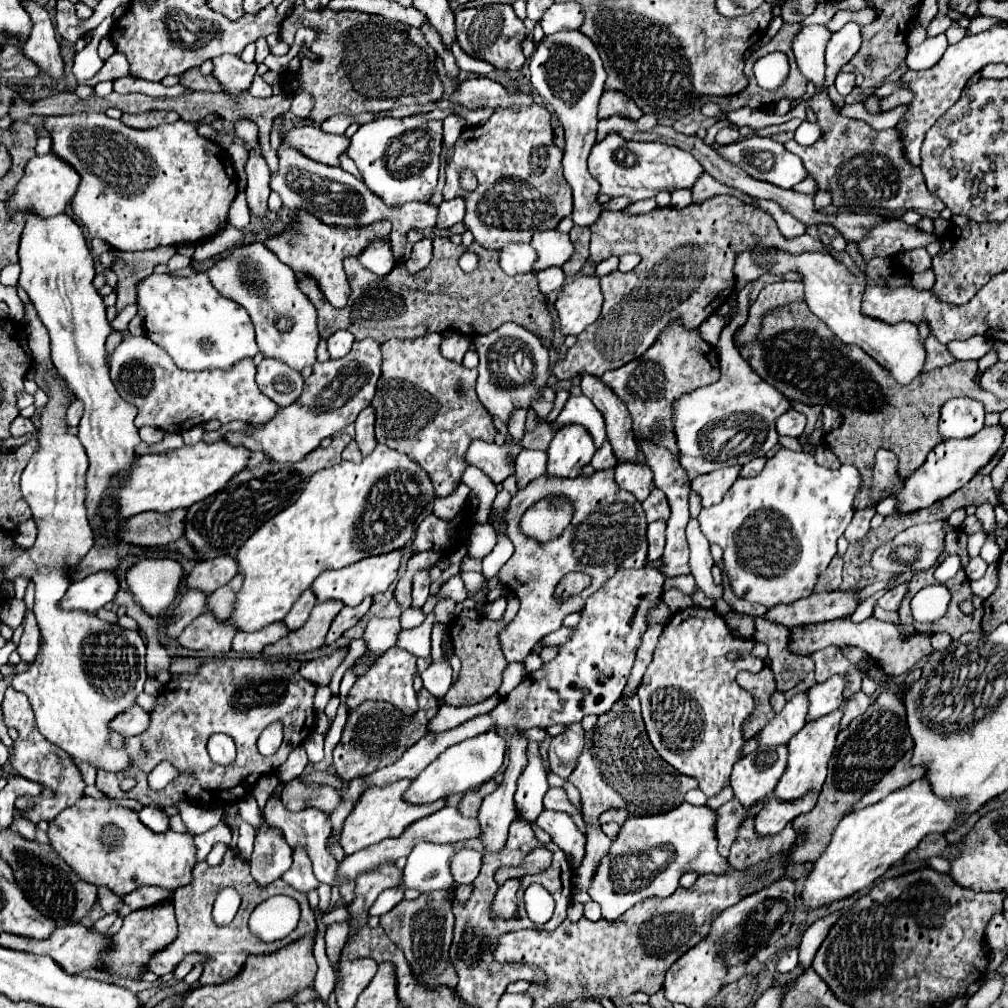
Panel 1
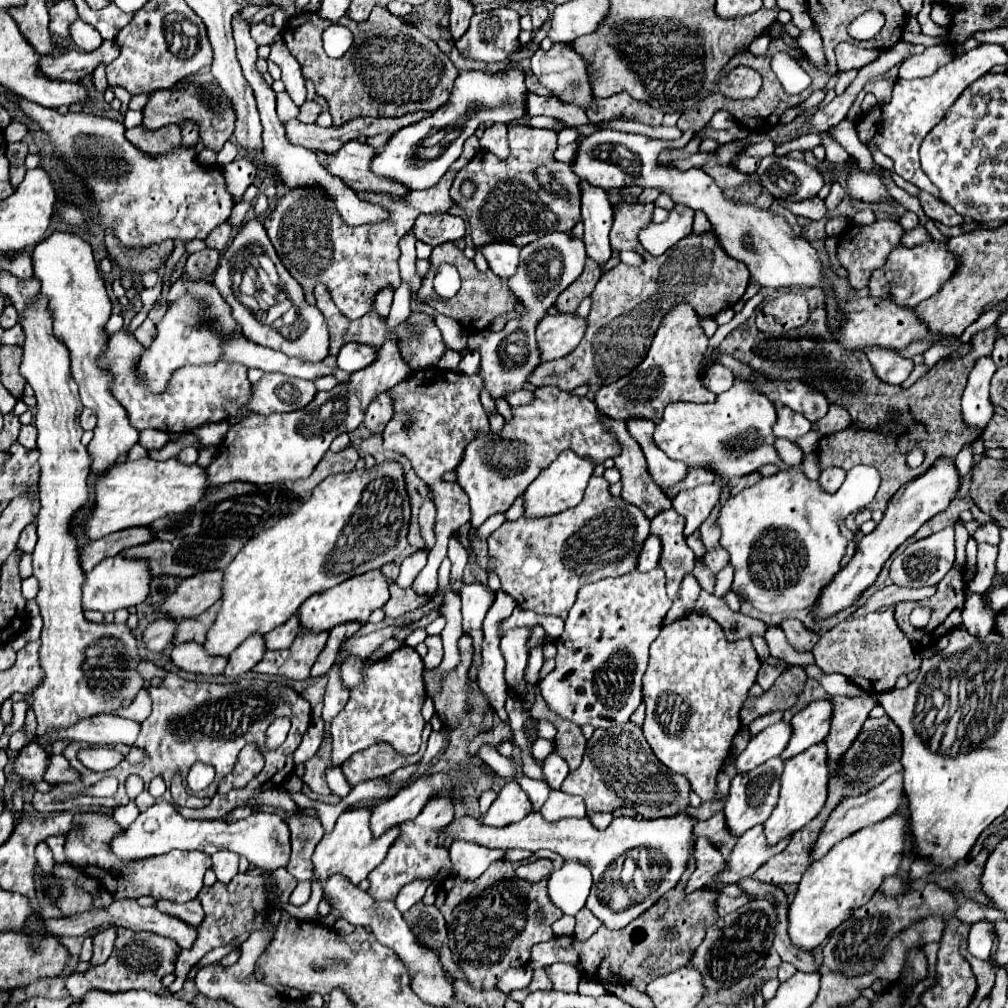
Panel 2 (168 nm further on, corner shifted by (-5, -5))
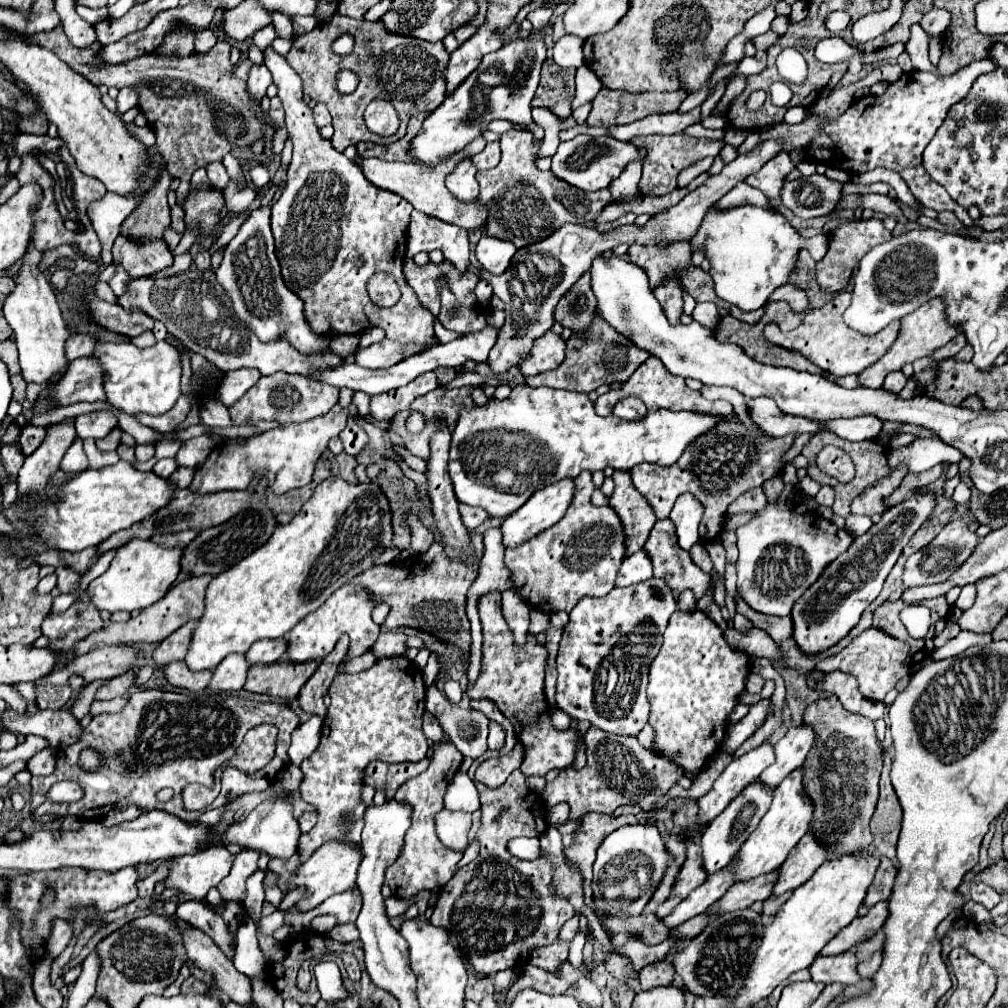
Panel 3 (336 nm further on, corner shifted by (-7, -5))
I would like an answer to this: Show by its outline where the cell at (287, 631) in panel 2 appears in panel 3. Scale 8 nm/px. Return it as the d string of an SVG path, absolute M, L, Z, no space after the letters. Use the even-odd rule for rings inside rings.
M279 638L279 640L259 640L247 650L245 658L247 658L249 668L257 666L257 664L259 666L271 666L271 664L279 662L285 656L285 652L287 652L287 642L283 638Z

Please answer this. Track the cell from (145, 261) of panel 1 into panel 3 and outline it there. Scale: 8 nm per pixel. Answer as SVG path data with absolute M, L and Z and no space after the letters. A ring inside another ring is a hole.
M163 170L159 182L145 194L143 204L133 210L133 214L123 222L121 234L131 236L137 240L145 238L161 238L163 230L171 224L169 206L167 206L167 192L173 178L167 170Z

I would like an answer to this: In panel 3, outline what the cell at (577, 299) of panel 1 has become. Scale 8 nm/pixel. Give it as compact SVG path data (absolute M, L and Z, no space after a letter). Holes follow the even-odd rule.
M547 332L537 338L523 362L519 362L519 372L523 376L537 376L547 370L555 370L565 358L565 342L555 334Z

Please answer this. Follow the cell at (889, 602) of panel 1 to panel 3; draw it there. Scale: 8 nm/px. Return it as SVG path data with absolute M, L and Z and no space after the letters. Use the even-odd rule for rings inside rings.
M869 628L863 634L859 634L845 650L841 650L837 656L827 658L823 662L817 664L817 668L821 672L833 672L833 670L841 670L847 674L853 674L859 680L859 690L865 698L869 700L883 700L883 696L895 688L897 680L901 680L903 676L907 676L909 668L903 664L905 658L909 654L909 644L895 640L891 636L887 636L885 632L877 630L877 628Z

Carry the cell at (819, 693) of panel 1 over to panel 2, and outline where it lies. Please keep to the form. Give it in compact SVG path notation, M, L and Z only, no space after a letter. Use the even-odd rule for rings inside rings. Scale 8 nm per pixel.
M811 700L803 710L799 710L793 720L793 736L789 740L789 746L783 750L781 758L787 760L801 750L807 750L809 746L821 742L827 738L829 732L829 718L833 716L833 704L831 700Z

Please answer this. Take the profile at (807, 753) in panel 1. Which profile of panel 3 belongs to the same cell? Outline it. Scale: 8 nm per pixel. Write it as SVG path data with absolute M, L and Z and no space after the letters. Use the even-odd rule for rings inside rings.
M797 768L773 790L771 808L767 810L767 814L761 818L759 826L753 830L753 834L743 842L743 846L735 854L735 862L733 862L735 882L745 882L755 876L777 870L783 864L783 860L787 858L787 854L791 852L791 848L795 848L797 842L807 834L809 820L813 816L813 806L805 794L801 782L803 782L803 770Z

